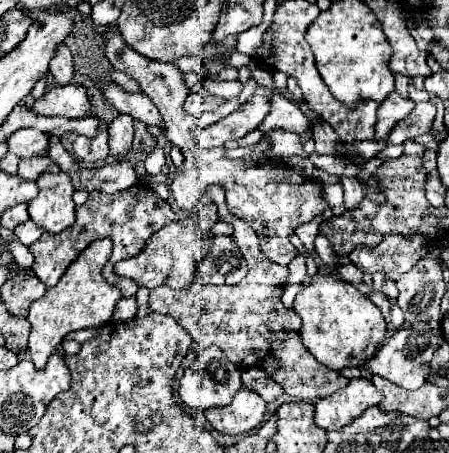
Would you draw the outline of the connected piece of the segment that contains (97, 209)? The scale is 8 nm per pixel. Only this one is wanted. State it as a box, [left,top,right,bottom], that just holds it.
[29,185,177,287]

